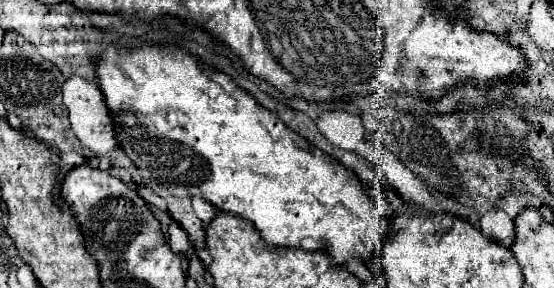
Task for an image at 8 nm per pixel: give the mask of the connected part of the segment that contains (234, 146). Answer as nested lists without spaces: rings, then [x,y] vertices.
[[[108,47],[96,63],[96,75],[110,107],[118,141],[146,177],[184,187],[192,197],[202,197],[220,211],[252,221],[272,247],[326,251],[332,263],[340,267],[346,267],[350,259],[372,269],[378,265],[382,243],[394,217],[392,205],[384,199],[372,199],[362,191],[354,171],[288,129],[274,113],[260,107],[252,95],[232,83],[228,75],[202,69],[186,51],[158,47],[142,47],[138,51]]]

